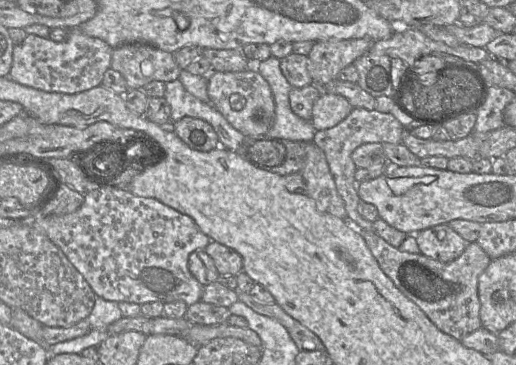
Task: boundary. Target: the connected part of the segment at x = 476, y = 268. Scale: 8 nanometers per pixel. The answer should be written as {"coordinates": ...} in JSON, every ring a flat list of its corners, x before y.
{"coordinates":[[349,218,349,223,364,238,381,270,409,300,416,304,428,319,442,332,460,341,482,327,478,278,492,259,475,241,451,262,440,262,421,253,402,252,387,243,375,231,366,231]]}

